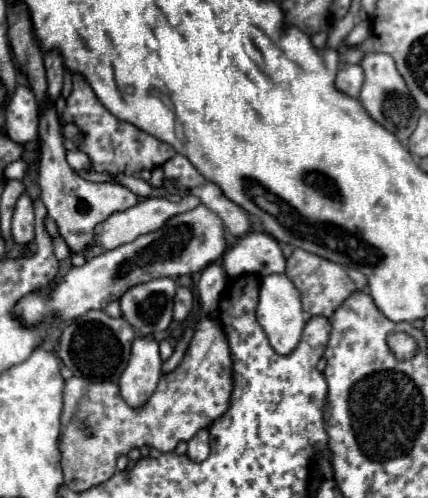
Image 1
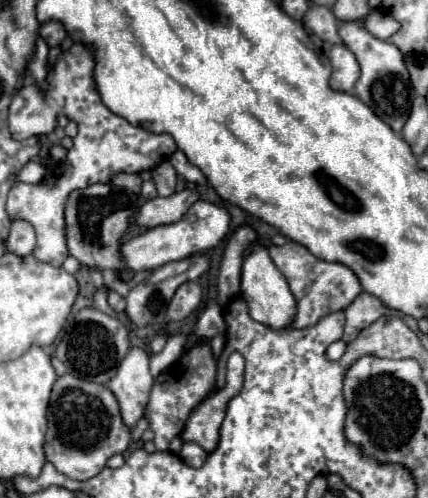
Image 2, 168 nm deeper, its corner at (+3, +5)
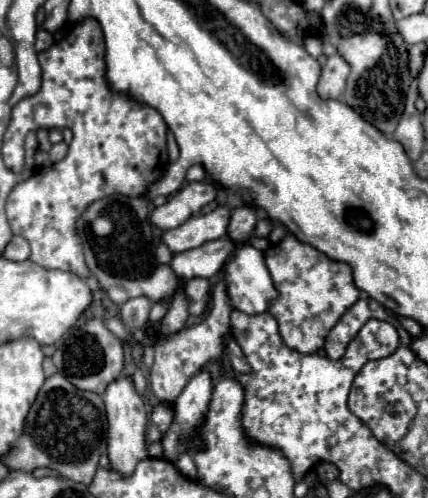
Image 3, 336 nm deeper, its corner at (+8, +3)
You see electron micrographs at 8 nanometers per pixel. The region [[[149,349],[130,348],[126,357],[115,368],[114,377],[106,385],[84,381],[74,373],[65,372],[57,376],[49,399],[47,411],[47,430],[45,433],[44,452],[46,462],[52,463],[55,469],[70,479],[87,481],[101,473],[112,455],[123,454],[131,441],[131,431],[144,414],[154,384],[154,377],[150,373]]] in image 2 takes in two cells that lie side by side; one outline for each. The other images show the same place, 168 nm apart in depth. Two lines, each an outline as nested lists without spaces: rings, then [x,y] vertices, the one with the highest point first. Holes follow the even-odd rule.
[[[130,348],[126,357],[115,368],[114,377],[106,387],[117,398],[123,423],[133,429],[144,414],[154,384],[150,373],[149,349]]]
[[[65,372],[64,375],[57,376],[49,399],[44,452],[46,462],[52,463],[59,473],[77,481],[95,477],[101,473],[112,455],[123,454],[128,449],[131,431],[123,423],[117,398],[106,385],[81,380],[74,373]]]

